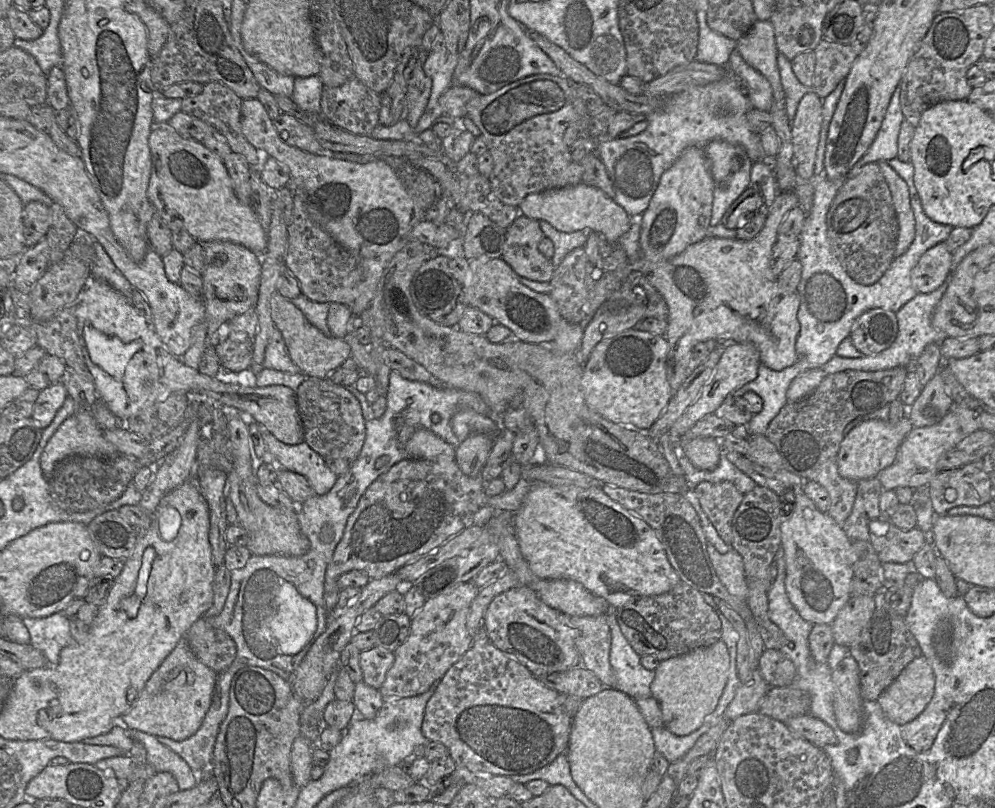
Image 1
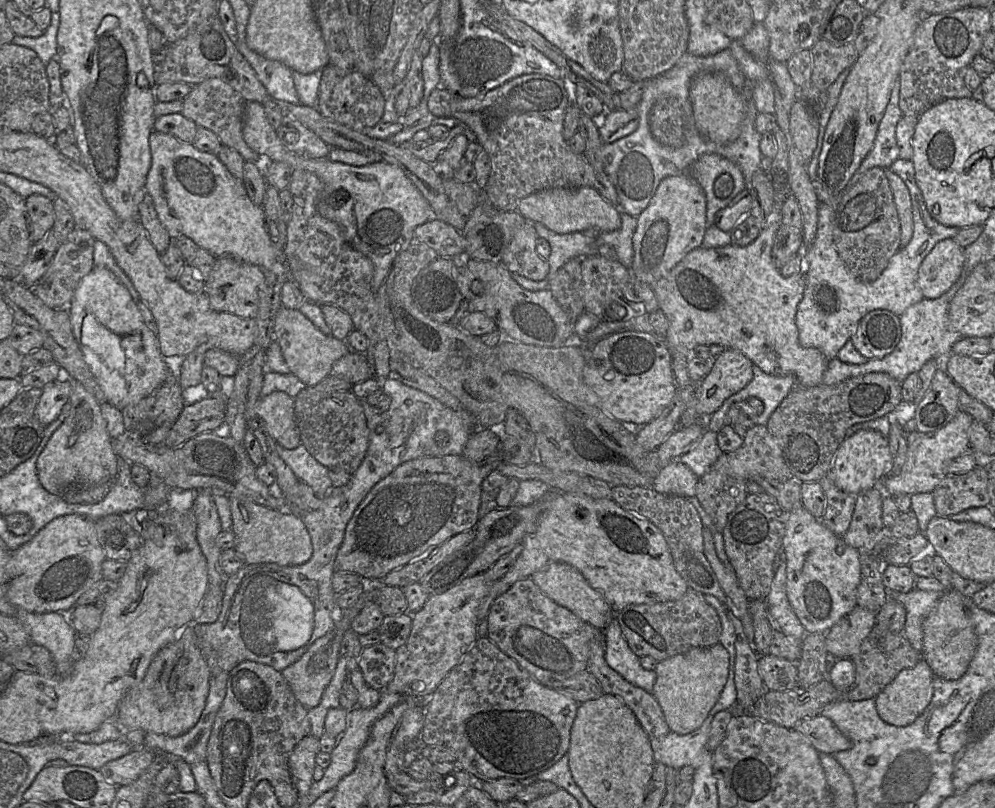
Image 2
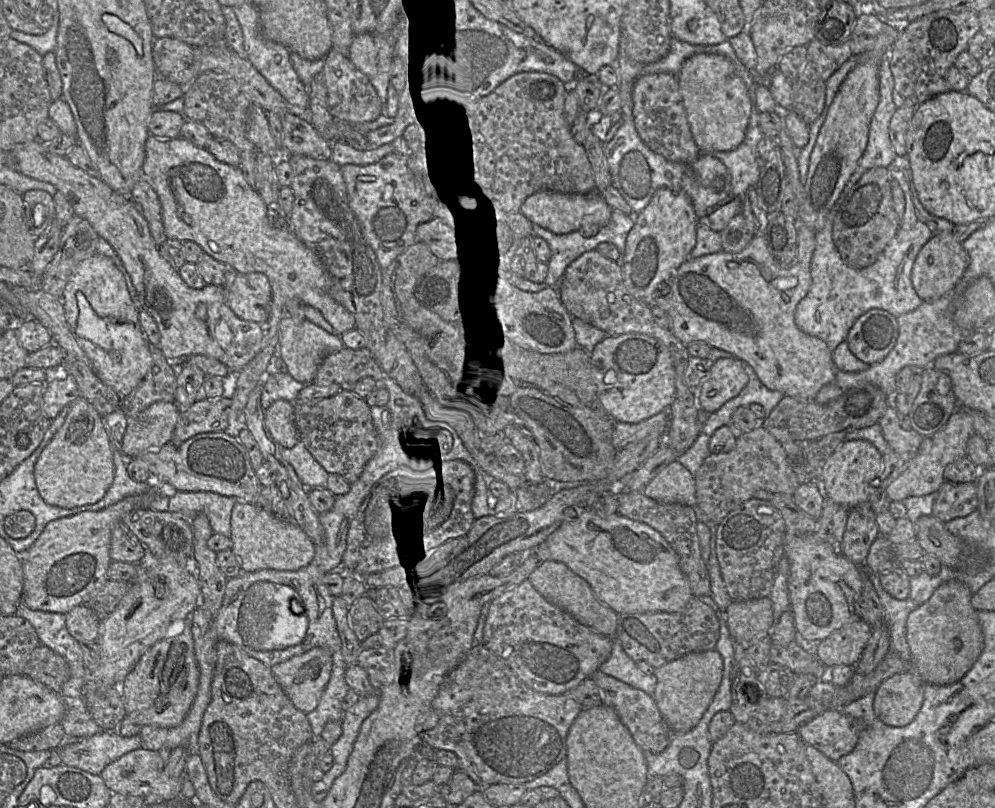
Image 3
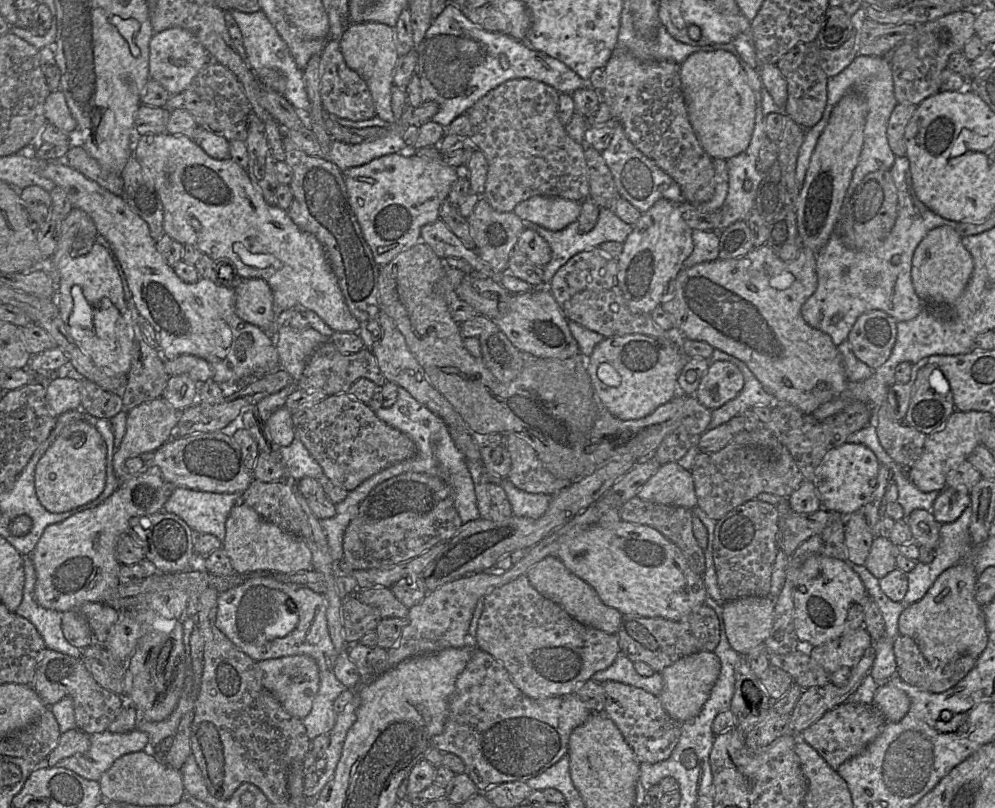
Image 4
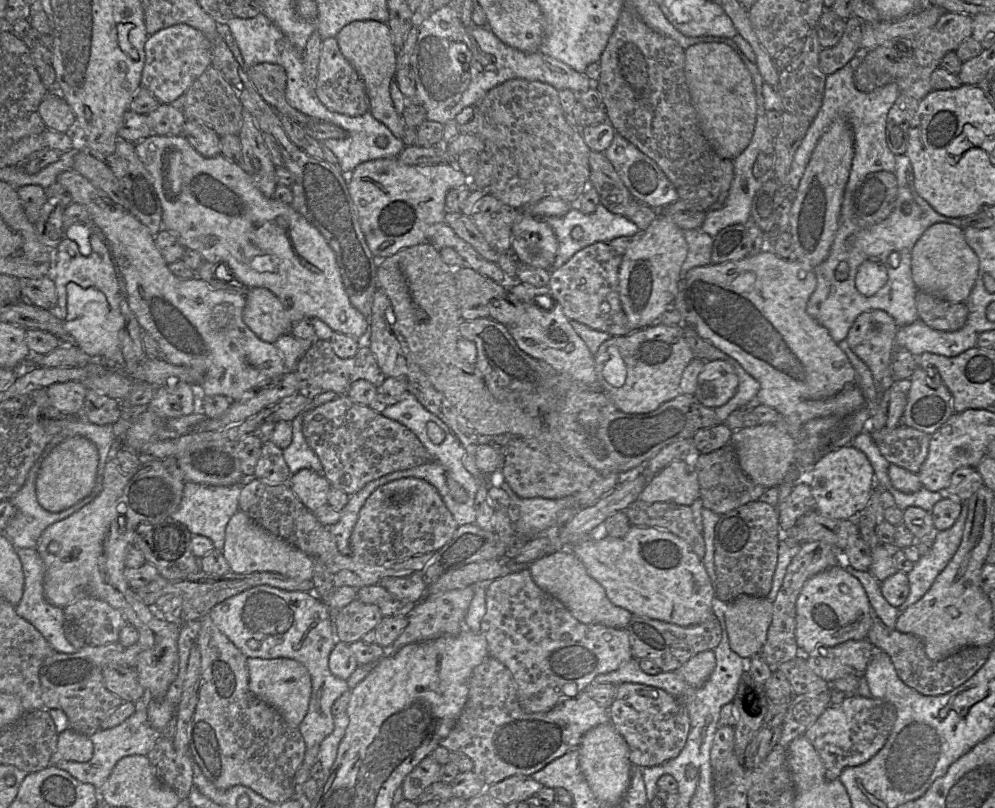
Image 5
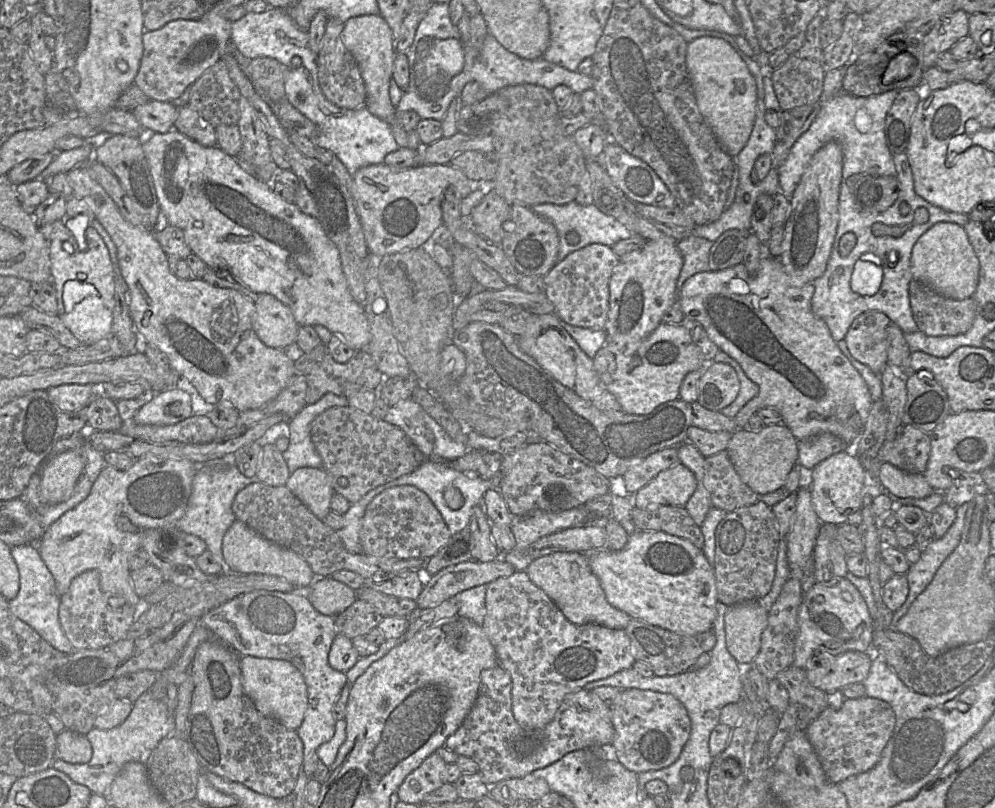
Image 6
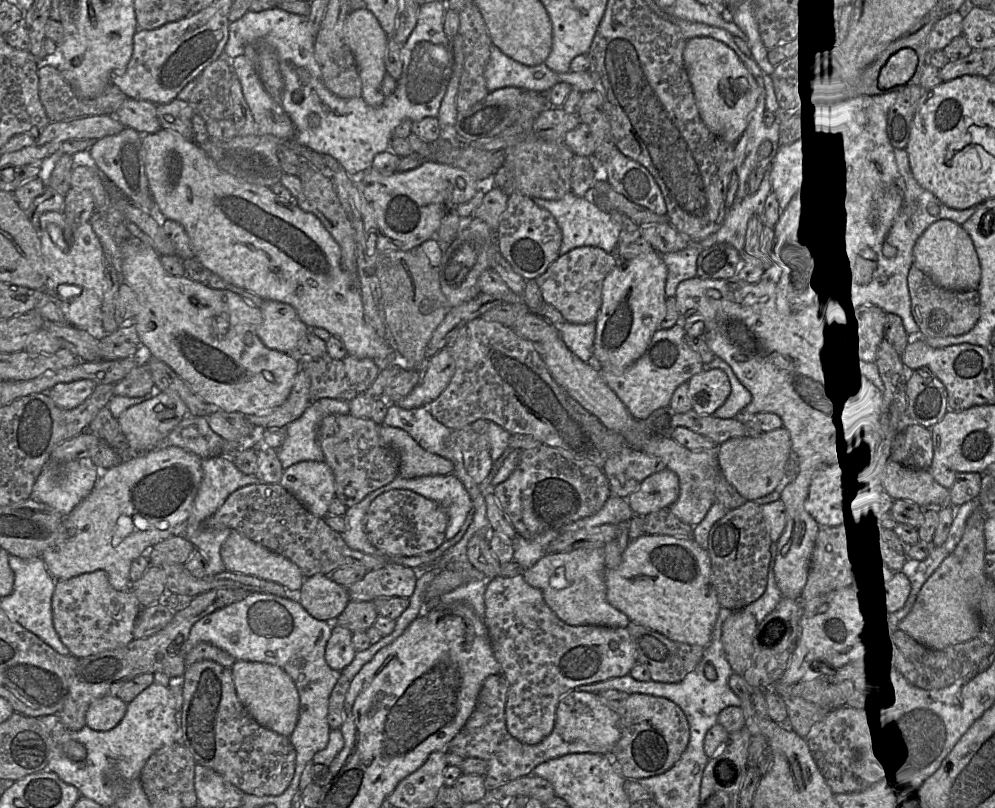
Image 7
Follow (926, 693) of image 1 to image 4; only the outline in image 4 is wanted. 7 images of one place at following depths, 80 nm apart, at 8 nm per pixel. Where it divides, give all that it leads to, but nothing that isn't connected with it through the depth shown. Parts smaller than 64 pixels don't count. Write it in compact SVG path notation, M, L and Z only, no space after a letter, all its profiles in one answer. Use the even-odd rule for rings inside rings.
M887 681L879 683L874 696L874 705L886 722L899 722L909 711L910 699L904 691Z

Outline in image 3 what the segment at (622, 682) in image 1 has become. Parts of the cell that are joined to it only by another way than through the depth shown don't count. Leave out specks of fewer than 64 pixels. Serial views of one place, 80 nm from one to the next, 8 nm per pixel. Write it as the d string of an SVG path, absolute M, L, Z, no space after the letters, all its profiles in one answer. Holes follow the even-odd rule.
M613 638L610 656L600 665L598 670L653 696L657 683L656 676L654 673L643 673L616 638Z

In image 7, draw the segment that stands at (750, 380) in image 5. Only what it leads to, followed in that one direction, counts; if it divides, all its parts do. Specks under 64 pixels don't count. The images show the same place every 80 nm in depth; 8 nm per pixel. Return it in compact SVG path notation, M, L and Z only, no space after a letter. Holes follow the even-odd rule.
M715 356L705 368L720 368L726 372L731 383L731 393L725 403L718 408L714 416L722 419L734 418L739 415L743 409L752 400L752 394L746 385L737 377L732 367L722 358Z

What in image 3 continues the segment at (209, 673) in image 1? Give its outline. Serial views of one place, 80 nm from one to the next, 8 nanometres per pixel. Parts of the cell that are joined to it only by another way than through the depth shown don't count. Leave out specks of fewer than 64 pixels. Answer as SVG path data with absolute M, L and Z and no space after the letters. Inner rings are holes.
M183 620L173 621L166 638L150 647L120 685L126 717L141 726L171 728L180 725L195 700L200 671L195 657L194 638Z

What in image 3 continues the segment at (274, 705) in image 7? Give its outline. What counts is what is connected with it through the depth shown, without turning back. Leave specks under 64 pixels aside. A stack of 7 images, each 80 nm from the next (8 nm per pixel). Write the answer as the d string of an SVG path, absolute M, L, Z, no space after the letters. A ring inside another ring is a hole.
M314 647L270 669L295 708L308 714L317 707L329 681L332 657L329 649Z

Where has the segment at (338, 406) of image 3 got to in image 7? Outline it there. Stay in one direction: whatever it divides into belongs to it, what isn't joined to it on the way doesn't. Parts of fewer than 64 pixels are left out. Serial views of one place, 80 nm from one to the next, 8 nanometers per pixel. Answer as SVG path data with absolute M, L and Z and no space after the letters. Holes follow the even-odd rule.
M333 414L326 416L320 423L317 440L324 455L324 461L334 474L335 497L346 507L359 503L369 493L391 483L399 475L399 458L379 435L379 425L372 419L362 419L347 415Z

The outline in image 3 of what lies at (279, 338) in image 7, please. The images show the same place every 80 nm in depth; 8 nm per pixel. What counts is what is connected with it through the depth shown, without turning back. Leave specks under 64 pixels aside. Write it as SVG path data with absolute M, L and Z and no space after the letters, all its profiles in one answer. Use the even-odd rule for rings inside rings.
M260 272L236 273L232 282L224 285L226 304L242 320L265 324L272 300L271 285Z

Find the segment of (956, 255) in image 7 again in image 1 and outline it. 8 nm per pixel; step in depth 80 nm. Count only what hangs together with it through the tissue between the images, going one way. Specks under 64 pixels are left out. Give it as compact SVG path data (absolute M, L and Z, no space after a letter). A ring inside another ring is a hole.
M941 242L928 249L911 272L914 289L921 294L928 294L939 288L947 279L953 253Z

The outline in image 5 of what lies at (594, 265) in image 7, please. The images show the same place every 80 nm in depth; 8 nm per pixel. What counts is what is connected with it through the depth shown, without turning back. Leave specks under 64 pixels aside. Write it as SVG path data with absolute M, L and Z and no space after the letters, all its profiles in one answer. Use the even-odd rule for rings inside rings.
M596 242L575 253L560 268L550 273L548 287L568 320L576 321L610 336L625 336L635 330L623 311L618 291L621 256L608 243Z

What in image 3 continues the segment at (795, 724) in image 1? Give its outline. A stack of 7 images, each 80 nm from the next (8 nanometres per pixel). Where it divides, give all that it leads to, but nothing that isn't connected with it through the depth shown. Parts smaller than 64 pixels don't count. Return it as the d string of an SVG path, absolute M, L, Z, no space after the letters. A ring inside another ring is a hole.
M834 708L801 725L797 732L807 745L813 746L829 759L837 762L856 747L861 732L861 724L855 718L843 713L841 708Z

